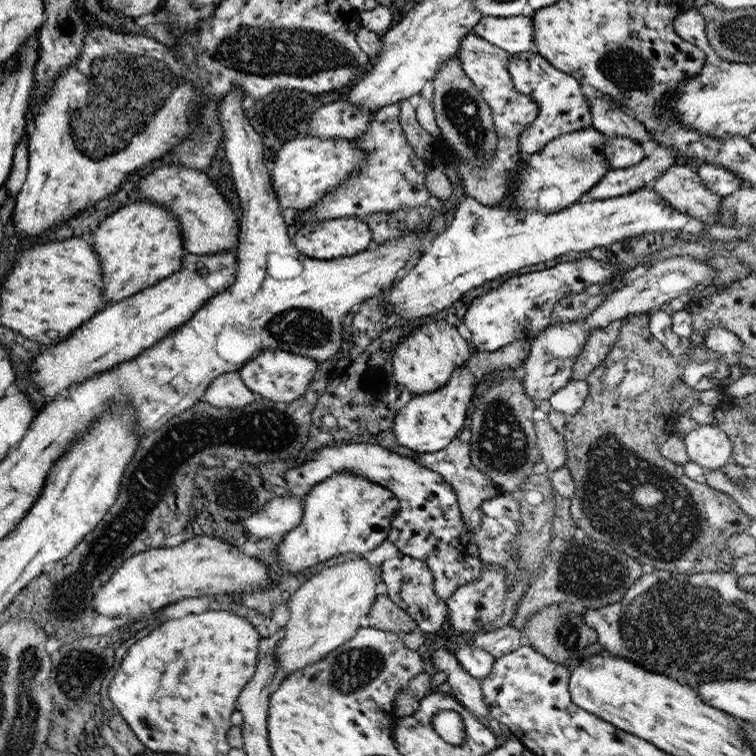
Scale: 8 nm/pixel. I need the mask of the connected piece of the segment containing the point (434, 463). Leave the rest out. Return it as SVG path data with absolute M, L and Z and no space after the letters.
M458 437L450 442L448 447L438 452L432 453L416 453L419 454L419 459L414 459L426 468L432 469L433 472L438 472L442 478L458 493L459 507L462 517L465 518L465 525L472 531L477 532L481 525L481 502L492 498L501 493L500 487L484 473L480 473L472 464L470 451L470 441L464 442Z

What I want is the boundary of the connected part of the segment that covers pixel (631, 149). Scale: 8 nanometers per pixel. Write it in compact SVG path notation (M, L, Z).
M606 135L605 155L612 169L630 168L646 158L639 142L625 136Z

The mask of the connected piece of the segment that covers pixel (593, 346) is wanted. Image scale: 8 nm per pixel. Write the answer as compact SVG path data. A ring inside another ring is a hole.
M630 316L615 320L601 329L594 329L586 335L586 342L572 368L572 379L585 380L597 366L602 364L613 344L618 340L620 327L627 317Z

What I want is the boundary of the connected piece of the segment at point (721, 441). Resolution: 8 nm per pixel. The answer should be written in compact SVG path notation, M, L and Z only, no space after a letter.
M714 424L698 426L681 437L690 461L704 469L721 470L726 463L731 462L733 443Z

